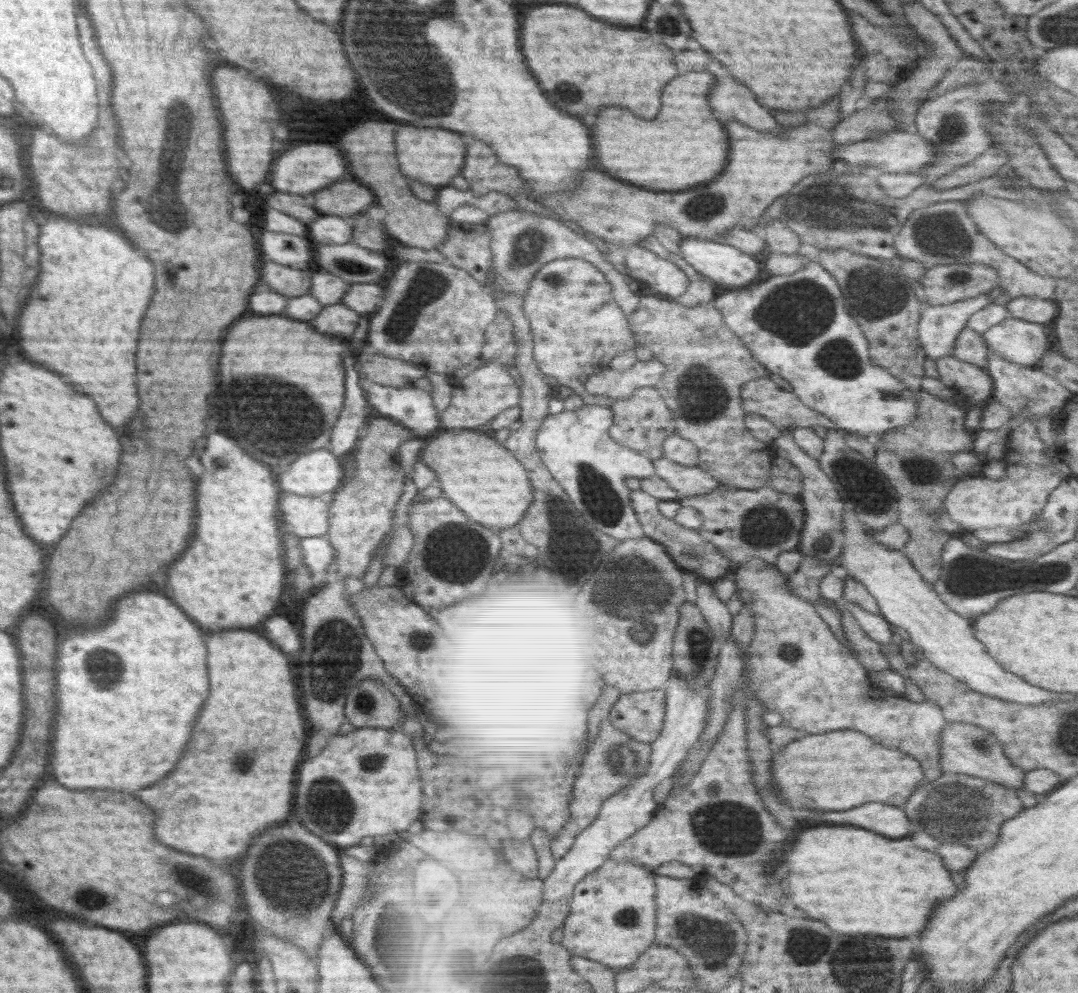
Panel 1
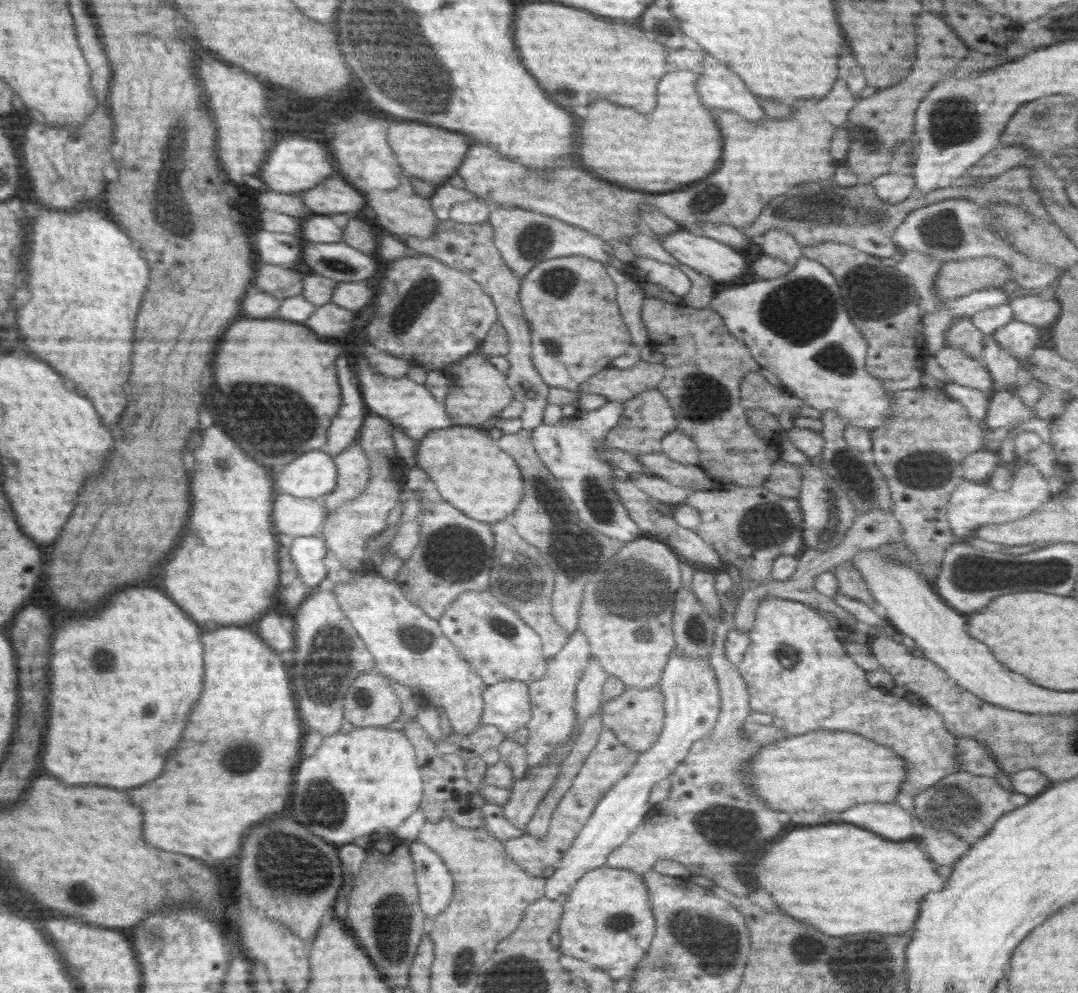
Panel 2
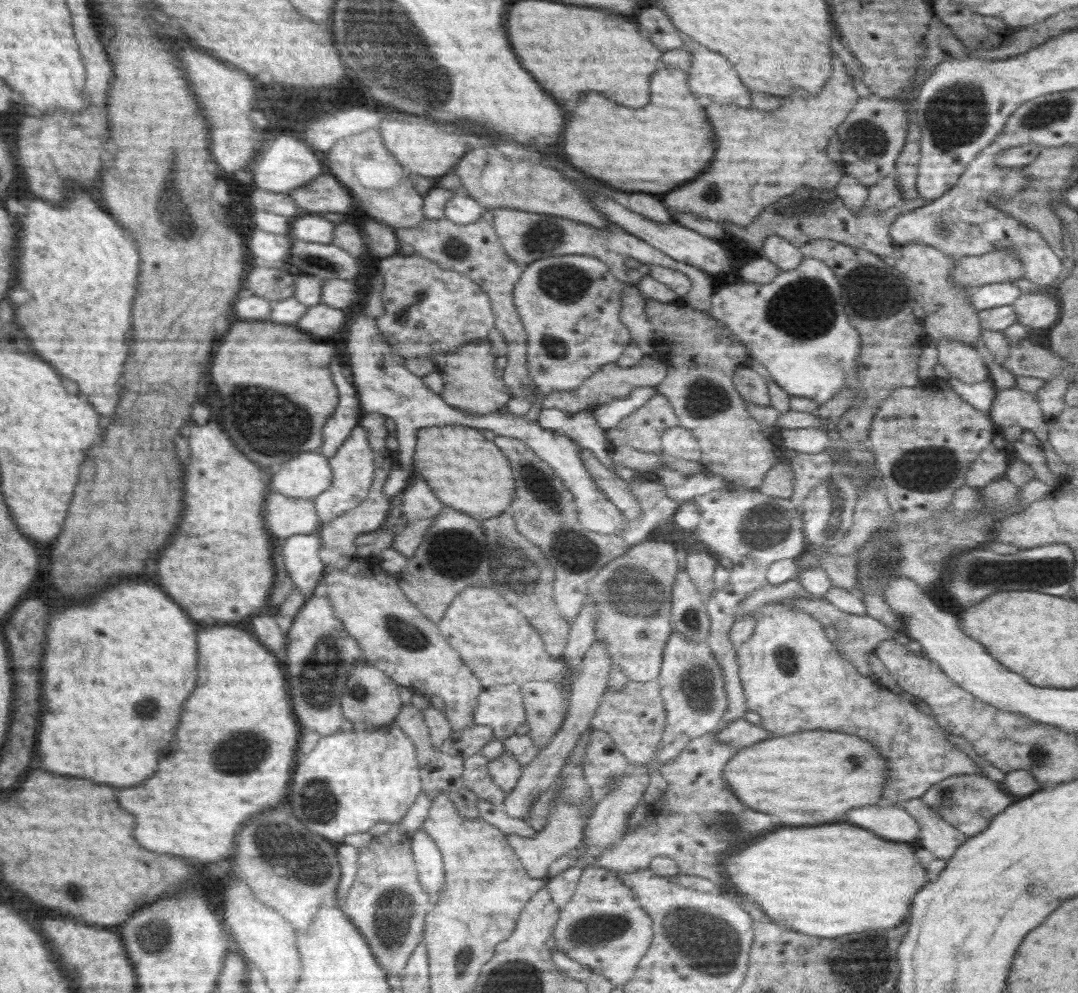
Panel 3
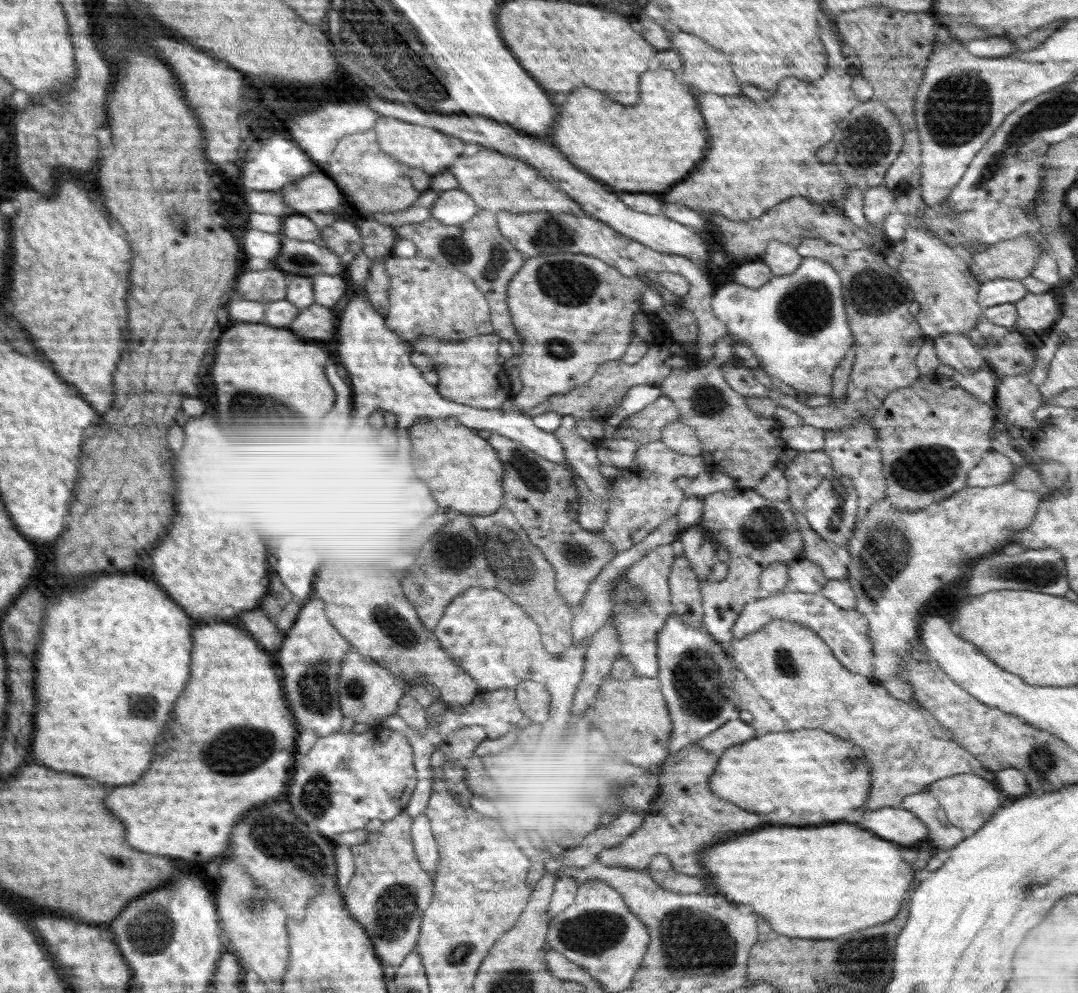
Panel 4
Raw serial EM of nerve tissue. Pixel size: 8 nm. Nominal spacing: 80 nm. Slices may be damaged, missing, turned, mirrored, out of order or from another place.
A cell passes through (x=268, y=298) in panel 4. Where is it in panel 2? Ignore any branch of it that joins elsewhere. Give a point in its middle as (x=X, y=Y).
(x=280, y=281)

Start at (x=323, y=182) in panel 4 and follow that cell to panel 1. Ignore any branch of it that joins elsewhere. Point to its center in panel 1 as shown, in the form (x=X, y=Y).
(x=346, y=199)

